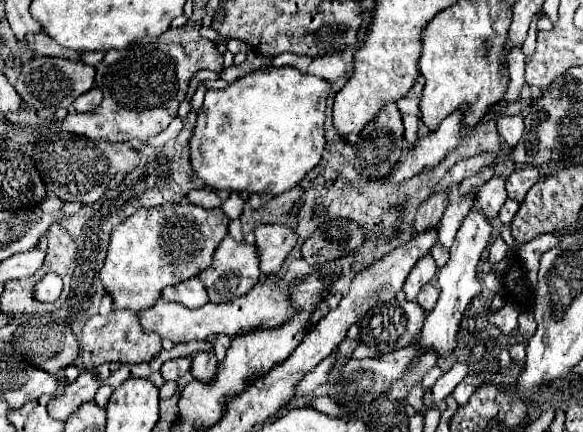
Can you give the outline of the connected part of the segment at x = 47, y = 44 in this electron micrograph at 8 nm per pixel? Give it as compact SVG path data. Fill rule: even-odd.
M46 33L28 35L26 43L36 55L50 55L50 57L62 57L62 59L78 59L78 55L80 55L80 53L74 53L70 49L58 47L58 43L54 39L50 39Z

